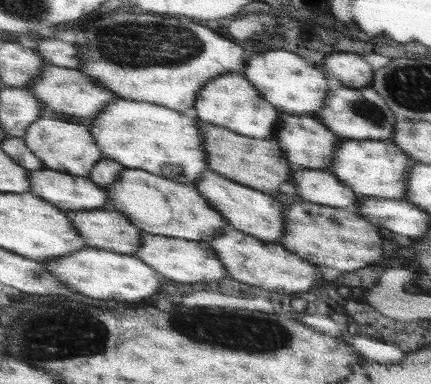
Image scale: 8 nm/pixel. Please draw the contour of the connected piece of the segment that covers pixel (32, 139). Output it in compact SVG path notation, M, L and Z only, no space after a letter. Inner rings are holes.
M47 114L34 123L24 140L31 151L44 162L48 169L72 175L88 177L104 160L103 148L97 142L90 126L72 122L72 116Z

